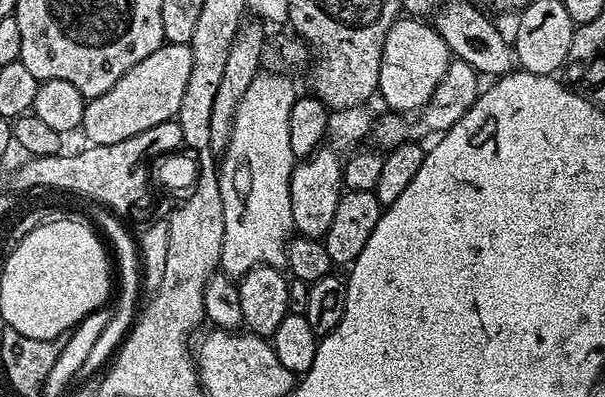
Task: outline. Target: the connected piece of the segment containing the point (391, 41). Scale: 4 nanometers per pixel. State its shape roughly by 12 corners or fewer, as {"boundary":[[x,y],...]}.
{"boundary":[[401,16],[388,29],[379,97],[419,112],[450,61],[435,25]]}

